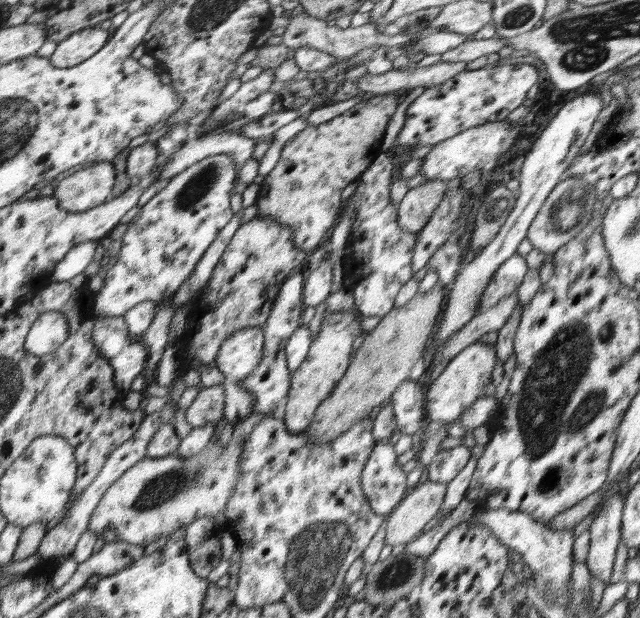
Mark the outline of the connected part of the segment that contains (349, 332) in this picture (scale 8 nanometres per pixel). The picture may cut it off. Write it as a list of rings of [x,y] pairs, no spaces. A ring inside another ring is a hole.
[[[349,310],[325,311],[320,331],[311,341],[306,359],[291,373],[291,386],[281,410],[288,432],[303,434],[308,429],[320,403],[330,395],[338,380],[346,373],[351,362],[352,343],[356,337],[365,333],[360,326],[360,313],[358,314],[359,316],[355,316]]]

